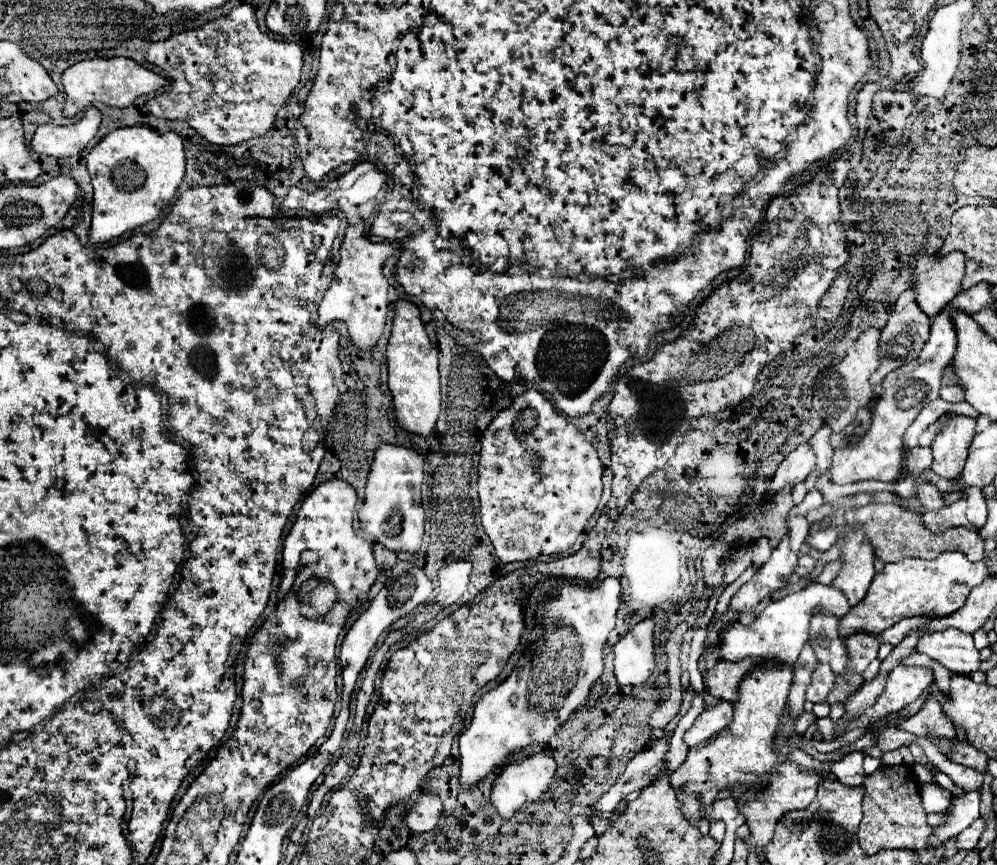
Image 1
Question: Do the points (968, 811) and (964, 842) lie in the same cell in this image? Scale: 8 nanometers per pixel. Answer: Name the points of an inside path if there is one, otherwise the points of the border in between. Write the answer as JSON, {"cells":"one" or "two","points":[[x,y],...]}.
{"cells":"two","points":[[956,837],[962,831],[964,831],[964,829],[971,827],[972,823],[975,823],[976,819],[979,819],[981,817]]}

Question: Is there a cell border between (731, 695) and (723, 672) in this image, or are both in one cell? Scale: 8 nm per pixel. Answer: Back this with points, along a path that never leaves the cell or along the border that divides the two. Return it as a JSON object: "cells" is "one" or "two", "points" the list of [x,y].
{"cells":"one","points":[[719,685]]}

